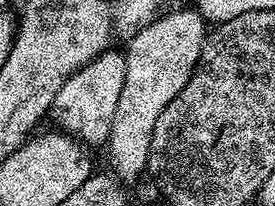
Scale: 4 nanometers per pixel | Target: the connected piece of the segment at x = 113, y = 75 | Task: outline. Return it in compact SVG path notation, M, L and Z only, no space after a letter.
M112 48L104 52L104 54L99 54L91 60L89 64L85 64L81 67L78 72L73 76L69 76L69 80L65 80L65 84L61 84L61 92L57 92L55 97L55 103L51 105L50 113L55 114L55 122L60 131L65 134L70 134L72 138L86 144L88 147L99 146L102 147L106 143L107 137L111 134L111 125L113 124L113 116L117 112L117 100L121 100L121 87L125 84L125 60L127 59L126 53L122 49Z

